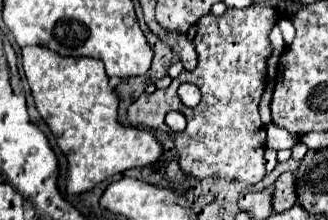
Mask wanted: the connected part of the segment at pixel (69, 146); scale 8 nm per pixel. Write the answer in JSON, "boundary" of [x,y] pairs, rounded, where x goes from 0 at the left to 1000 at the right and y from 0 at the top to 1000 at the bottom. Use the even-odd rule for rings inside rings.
{"boundary":[[[76,209],[64,273],[107,482],[204,709],[204,873],[265,873],[320,809],[485,727],[497,673],[460,600],[436,582],[381,582],[357,555],[363,445],[326,382],[332,355],[308,273],[186,264],[131,209]]]}

